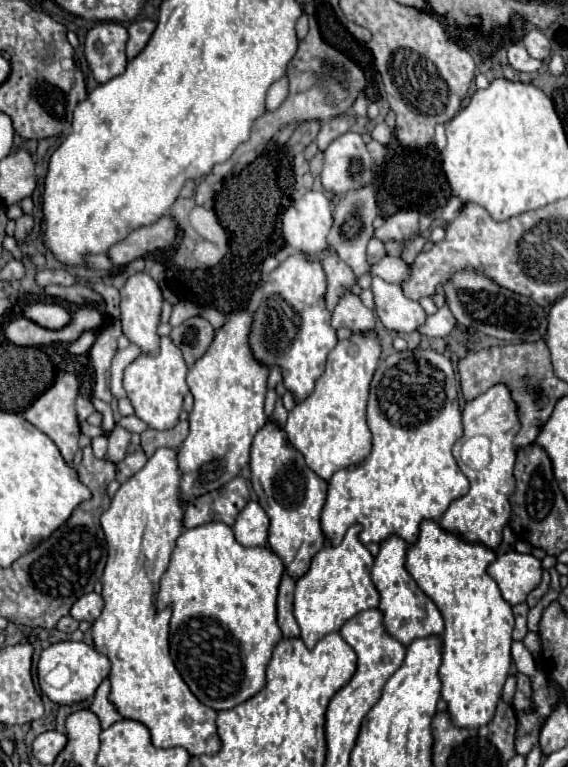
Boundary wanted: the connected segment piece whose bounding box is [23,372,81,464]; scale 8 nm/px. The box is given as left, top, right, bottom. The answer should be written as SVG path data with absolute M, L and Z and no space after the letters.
M61 372L57 374L53 386L43 394L39 396L25 412L25 420L29 420L35 428L39 428L43 434L47 434L59 448L63 460L67 464L73 462L73 456L77 452L77 440L79 440L79 420L77 420L77 412L75 412L75 396L79 392L79 384L77 384L77 378L69 372Z

